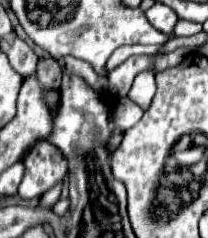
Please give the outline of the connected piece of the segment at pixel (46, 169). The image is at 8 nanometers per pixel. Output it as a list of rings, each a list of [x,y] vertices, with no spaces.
[[[36,143],[32,148],[32,155],[24,163],[24,177],[18,187],[18,195],[22,199],[42,197],[52,185],[56,185],[56,177],[64,177],[66,157],[58,147],[50,143]]]

